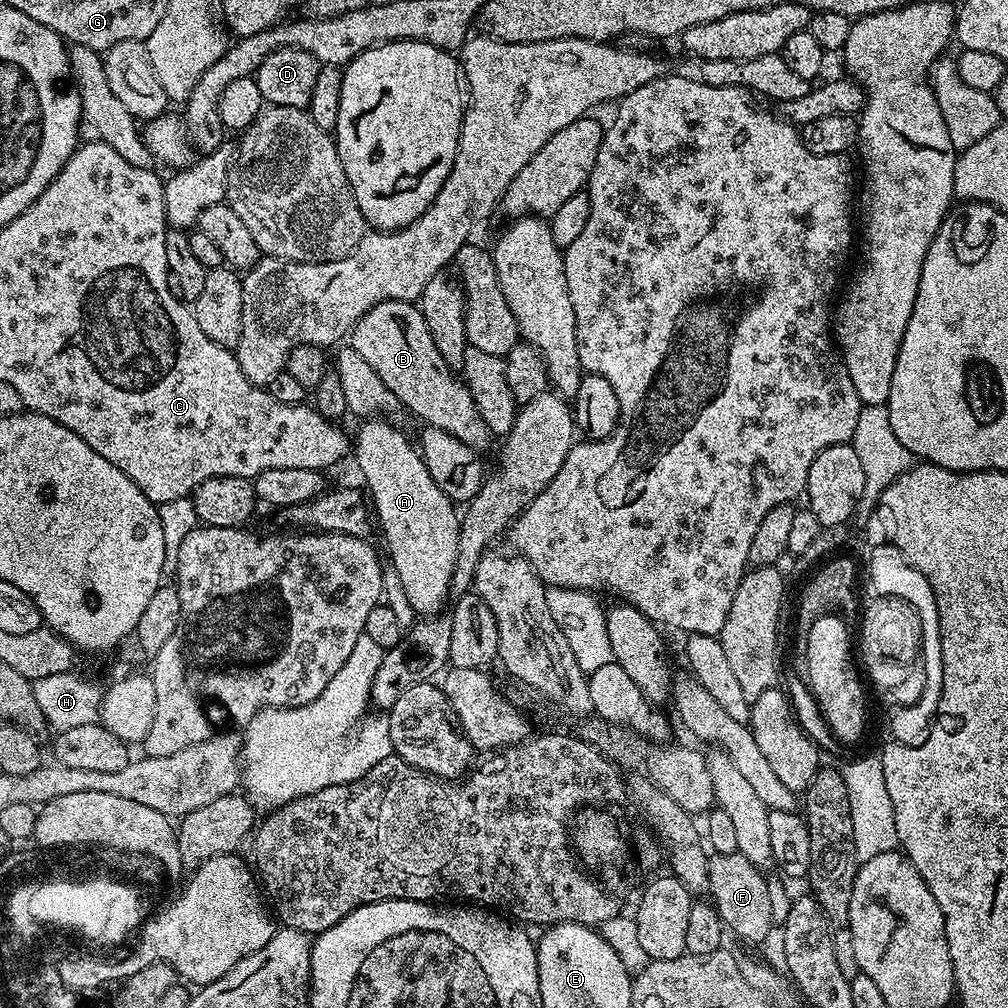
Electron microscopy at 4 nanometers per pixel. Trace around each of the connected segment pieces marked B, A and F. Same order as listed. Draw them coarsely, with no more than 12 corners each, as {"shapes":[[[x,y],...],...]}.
{"shapes":[[[407,300],[378,302],[350,346],[420,422],[483,450],[467,383]],[[365,419],[356,464],[415,615],[450,600],[457,505],[417,445]],[[740,852],[713,855],[707,895],[760,944],[772,932],[768,880]]]}

